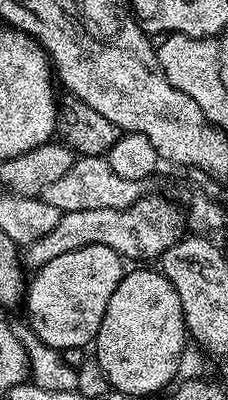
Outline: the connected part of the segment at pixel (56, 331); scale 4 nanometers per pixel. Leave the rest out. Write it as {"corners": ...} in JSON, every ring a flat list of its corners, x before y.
{"corners":[[97,243,62,253,54,257,54,261,46,261,46,265,33,274,36,275,33,279,31,276,26,287,26,304,38,339,57,349,66,346,87,348,99,333,106,309,125,274,126,263,122,256]]}

